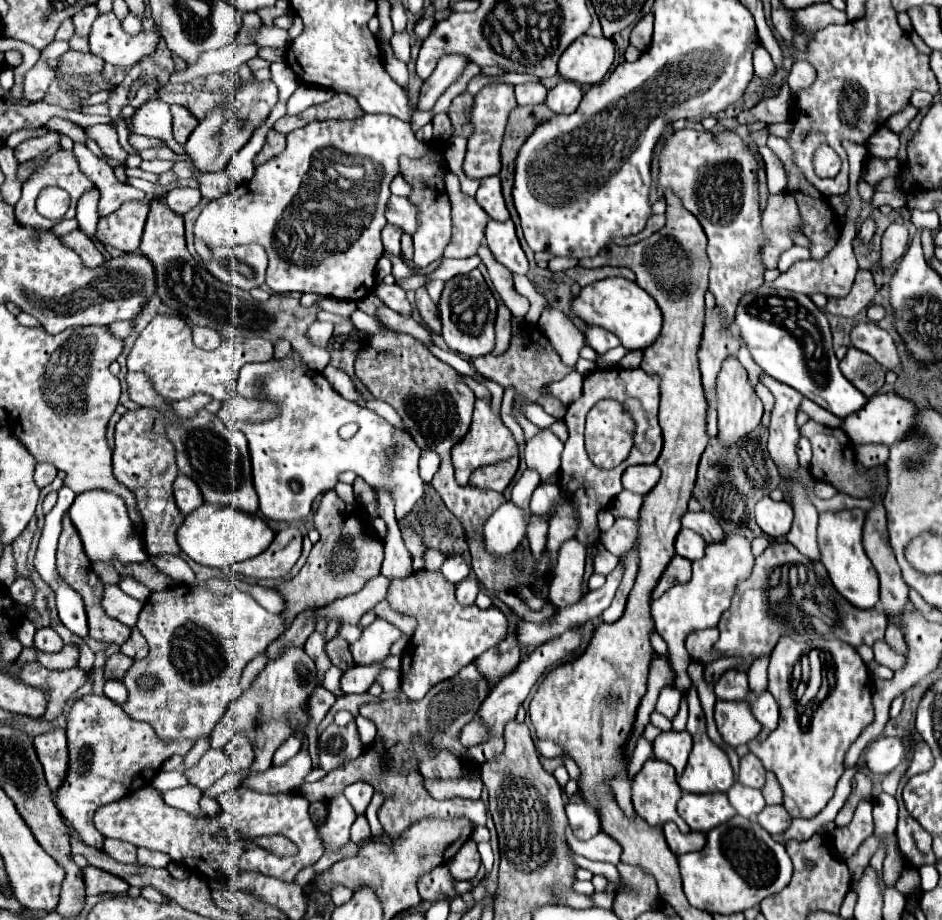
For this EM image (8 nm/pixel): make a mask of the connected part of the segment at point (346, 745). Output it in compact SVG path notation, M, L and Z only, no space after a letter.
M355 722L347 726L329 724L319 736L319 768L331 772L361 756L361 742Z

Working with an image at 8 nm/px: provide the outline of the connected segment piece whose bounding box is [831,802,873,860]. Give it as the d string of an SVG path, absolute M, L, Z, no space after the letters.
M861 802L855 810L853 820L847 826L835 828L831 842L835 852L839 854L841 860L849 860L859 846L873 834L873 816L871 816L871 802Z

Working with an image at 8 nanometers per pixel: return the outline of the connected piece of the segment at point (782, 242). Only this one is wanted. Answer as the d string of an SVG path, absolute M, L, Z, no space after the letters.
M771 194L763 212L763 232L767 242L761 246L761 262L765 268L775 268L781 252L793 246L787 236L789 228L799 230L799 210L789 194Z

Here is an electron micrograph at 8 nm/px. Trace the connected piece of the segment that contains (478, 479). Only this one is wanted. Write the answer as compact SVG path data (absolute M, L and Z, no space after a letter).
M515 456L509 460L501 460L499 464L481 466L481 468L477 468L477 472L471 474L469 486L503 492L509 486L509 482L513 480L517 466L519 466L519 458L515 458Z

